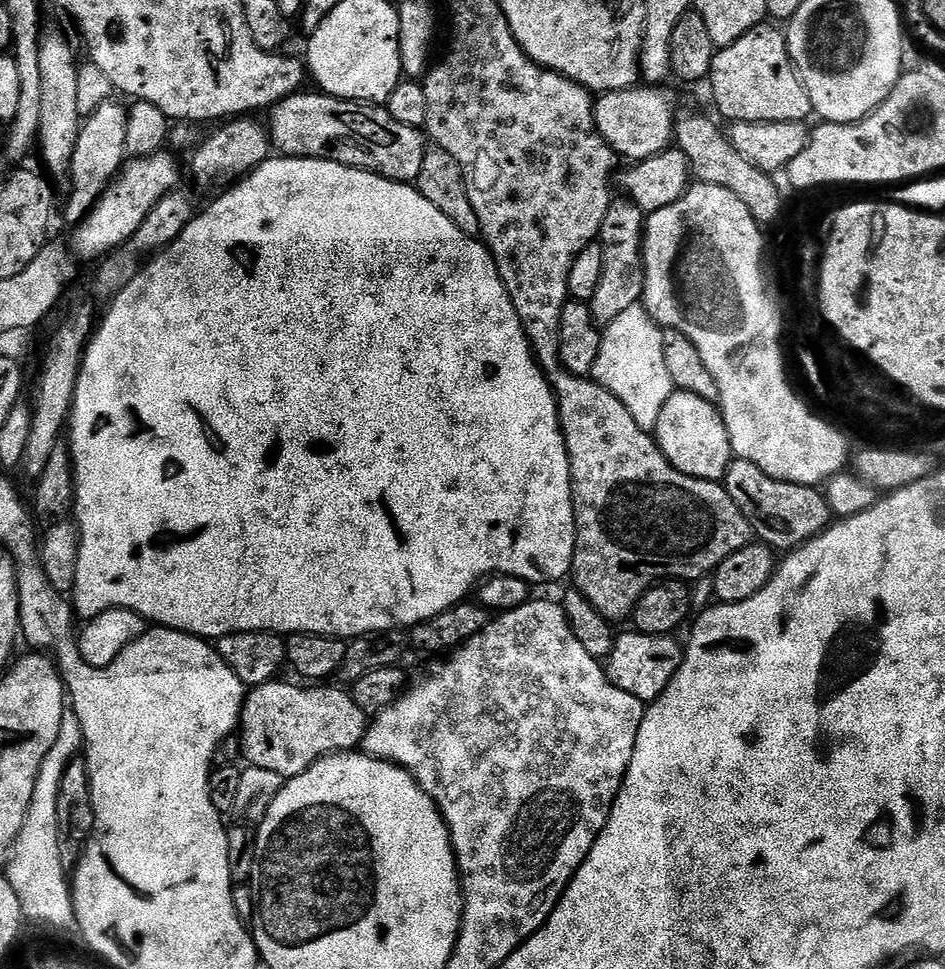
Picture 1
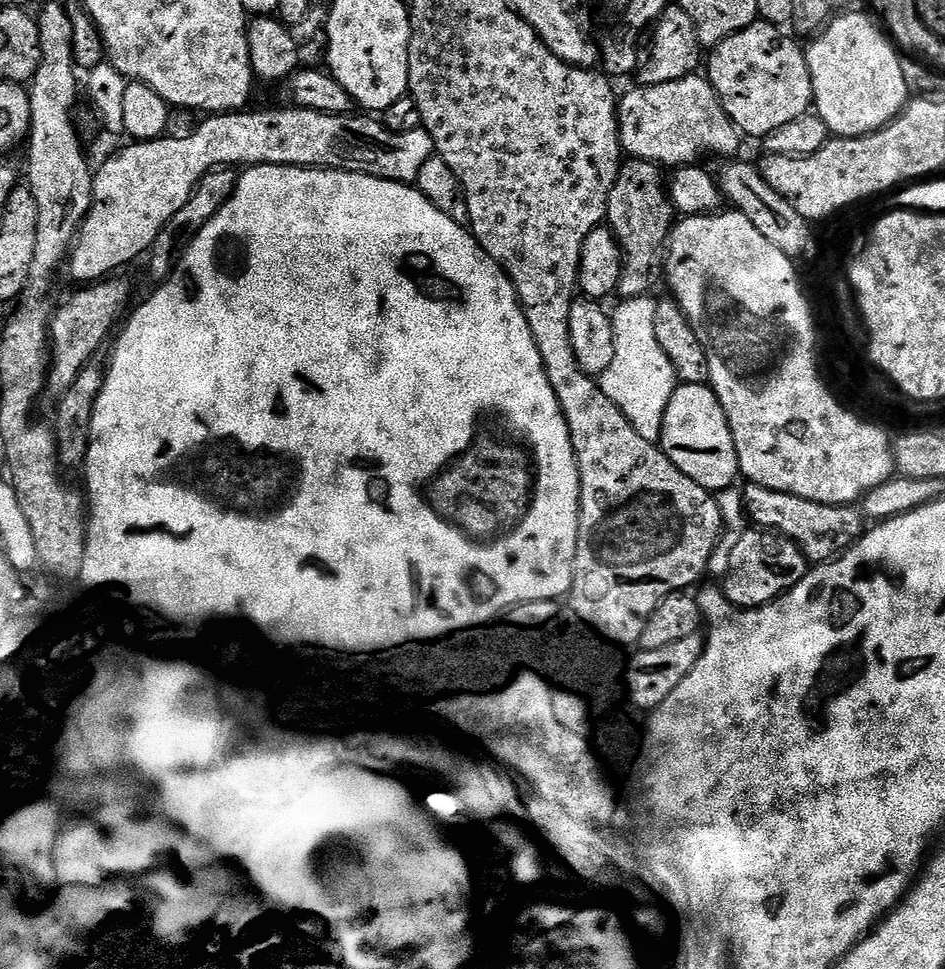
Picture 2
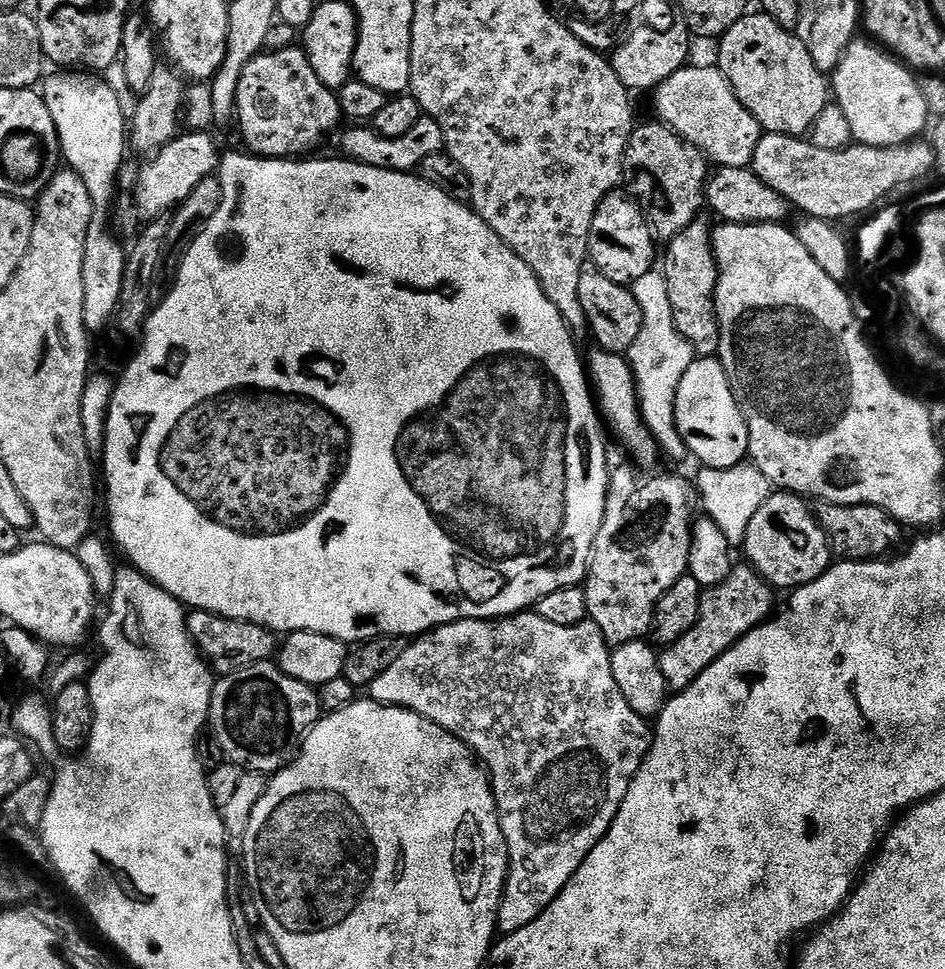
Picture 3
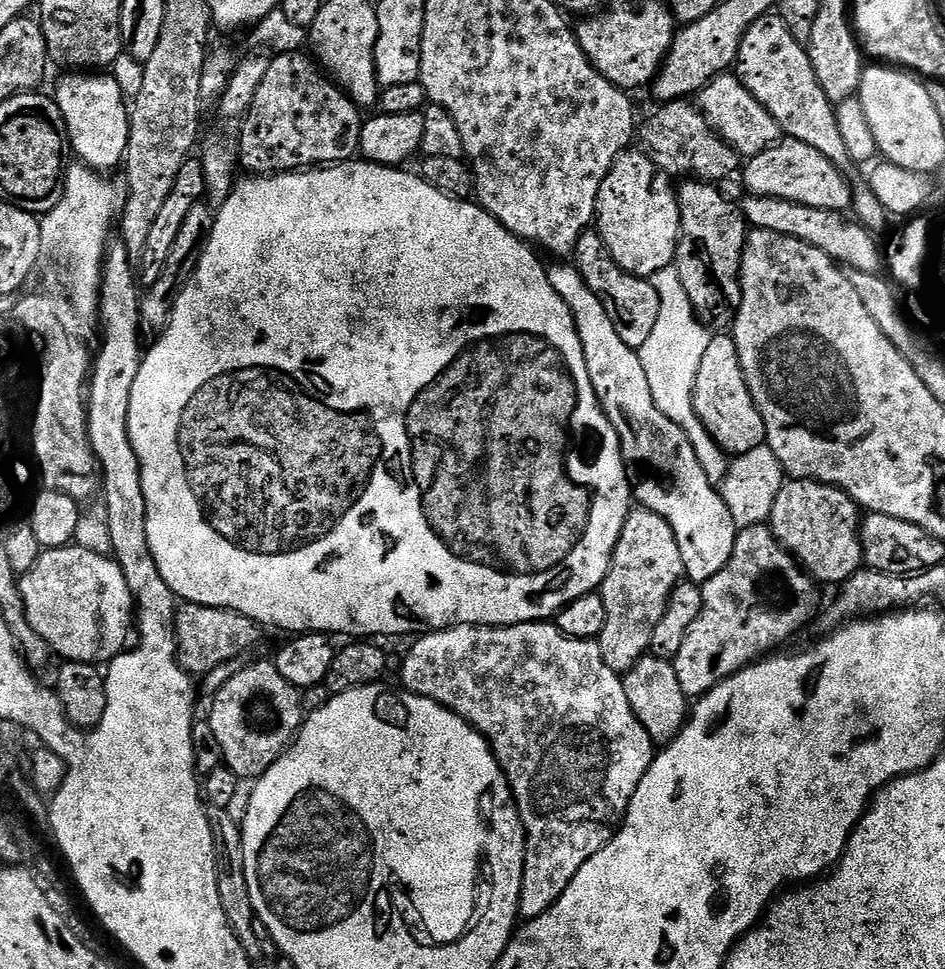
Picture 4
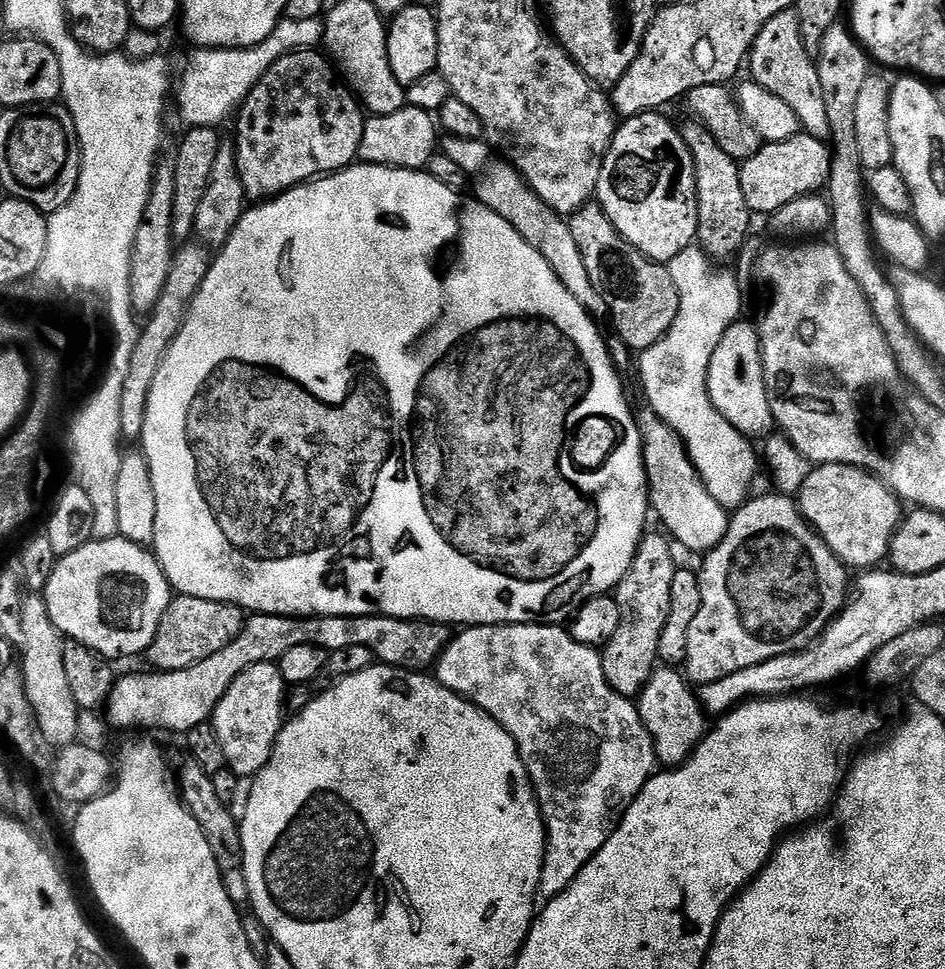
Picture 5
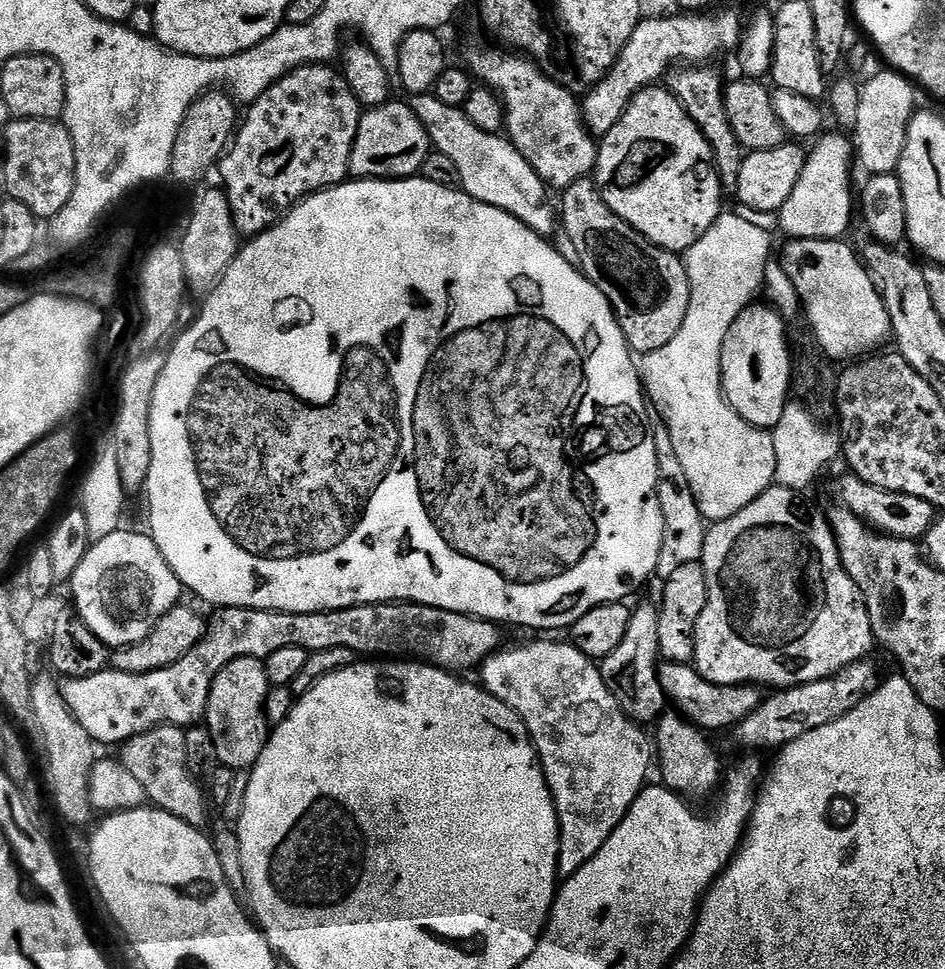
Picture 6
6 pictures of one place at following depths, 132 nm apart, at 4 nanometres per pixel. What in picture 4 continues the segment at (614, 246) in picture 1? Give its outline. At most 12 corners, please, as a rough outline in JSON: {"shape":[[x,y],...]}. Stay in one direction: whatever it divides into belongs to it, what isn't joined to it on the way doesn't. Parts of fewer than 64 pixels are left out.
{"shape":[[669,100],[638,140],[661,169],[721,182],[742,158],[695,103]]}

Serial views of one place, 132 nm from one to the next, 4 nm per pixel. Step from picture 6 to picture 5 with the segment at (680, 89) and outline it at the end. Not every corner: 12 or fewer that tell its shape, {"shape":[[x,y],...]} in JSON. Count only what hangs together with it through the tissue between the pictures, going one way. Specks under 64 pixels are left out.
{"shape":[[703,124],[680,128],[696,175],[696,240],[739,254],[754,213],[740,164]]}

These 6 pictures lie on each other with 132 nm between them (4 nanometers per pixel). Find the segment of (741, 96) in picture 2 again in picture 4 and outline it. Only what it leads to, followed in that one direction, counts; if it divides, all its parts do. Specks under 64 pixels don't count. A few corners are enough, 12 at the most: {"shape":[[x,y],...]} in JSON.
{"shape":[[780,15],[746,30],[734,74],[785,137],[842,175],[835,107]]}

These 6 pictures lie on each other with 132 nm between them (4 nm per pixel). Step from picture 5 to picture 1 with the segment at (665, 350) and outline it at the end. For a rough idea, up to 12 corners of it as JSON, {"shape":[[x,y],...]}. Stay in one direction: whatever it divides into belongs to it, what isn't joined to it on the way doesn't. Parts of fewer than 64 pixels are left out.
{"shape":[[643,306],[603,329],[591,379],[644,432],[674,391]]}

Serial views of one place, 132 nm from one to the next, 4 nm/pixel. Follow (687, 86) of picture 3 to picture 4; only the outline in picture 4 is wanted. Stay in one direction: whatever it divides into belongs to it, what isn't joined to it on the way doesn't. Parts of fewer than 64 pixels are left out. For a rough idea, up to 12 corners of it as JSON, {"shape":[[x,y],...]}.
{"shape":[[735,74],[715,76],[698,107],[751,158],[780,143],[774,114]]}

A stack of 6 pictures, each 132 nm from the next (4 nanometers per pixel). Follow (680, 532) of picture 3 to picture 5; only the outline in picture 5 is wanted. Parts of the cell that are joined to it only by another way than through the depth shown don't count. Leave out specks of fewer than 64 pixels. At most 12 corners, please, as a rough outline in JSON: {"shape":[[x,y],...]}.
{"shape":[[665,535],[641,539],[616,585],[606,682],[639,696],[658,667],[678,564]]}

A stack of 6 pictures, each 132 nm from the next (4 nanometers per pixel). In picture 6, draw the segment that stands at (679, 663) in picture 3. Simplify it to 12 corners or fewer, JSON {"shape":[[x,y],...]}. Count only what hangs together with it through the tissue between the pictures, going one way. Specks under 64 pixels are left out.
{"shape":[[773,486],[707,529],[706,682],[793,688],[877,643],[829,517]]}

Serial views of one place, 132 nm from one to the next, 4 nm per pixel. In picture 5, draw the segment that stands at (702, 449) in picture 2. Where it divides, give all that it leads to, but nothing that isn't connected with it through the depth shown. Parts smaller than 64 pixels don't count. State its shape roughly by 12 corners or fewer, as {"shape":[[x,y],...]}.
{"shape":[[741,318],[710,358],[710,402],[741,434],[776,428],[760,333]]}

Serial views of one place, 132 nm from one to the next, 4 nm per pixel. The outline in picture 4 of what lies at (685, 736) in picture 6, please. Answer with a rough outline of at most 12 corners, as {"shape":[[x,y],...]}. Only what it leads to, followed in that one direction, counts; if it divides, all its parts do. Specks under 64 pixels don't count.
{"shape":[[646,655],[623,675],[655,745],[680,733],[690,702],[671,661]]}

